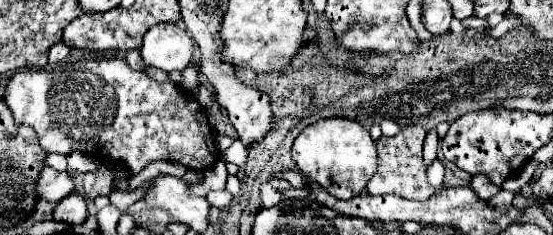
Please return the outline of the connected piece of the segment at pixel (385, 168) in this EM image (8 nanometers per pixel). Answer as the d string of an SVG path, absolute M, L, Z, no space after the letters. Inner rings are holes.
M421 125L403 127L403 131L395 137L381 137L377 141L377 153L379 153L377 171L367 183L367 193L369 195L389 195L389 193L393 193L393 195L399 195L399 197L405 197L405 199L411 199L411 201L429 199L435 191L427 183L425 167L423 167L421 151L423 151L425 137L427 137L427 131Z

